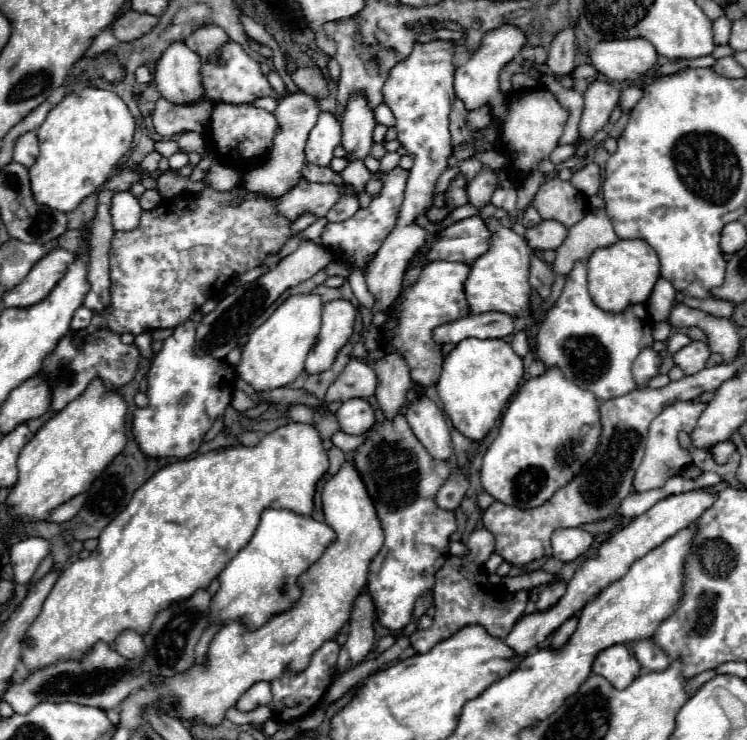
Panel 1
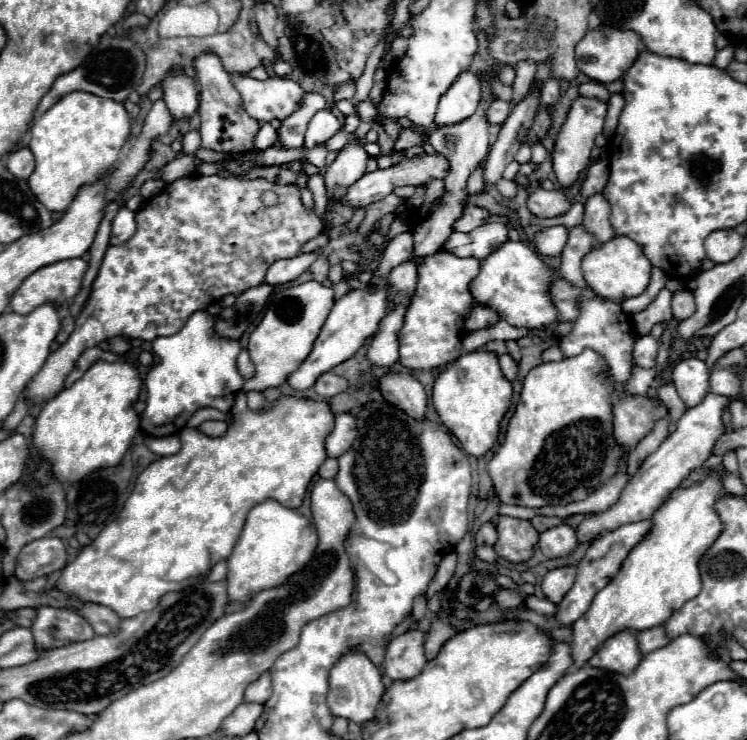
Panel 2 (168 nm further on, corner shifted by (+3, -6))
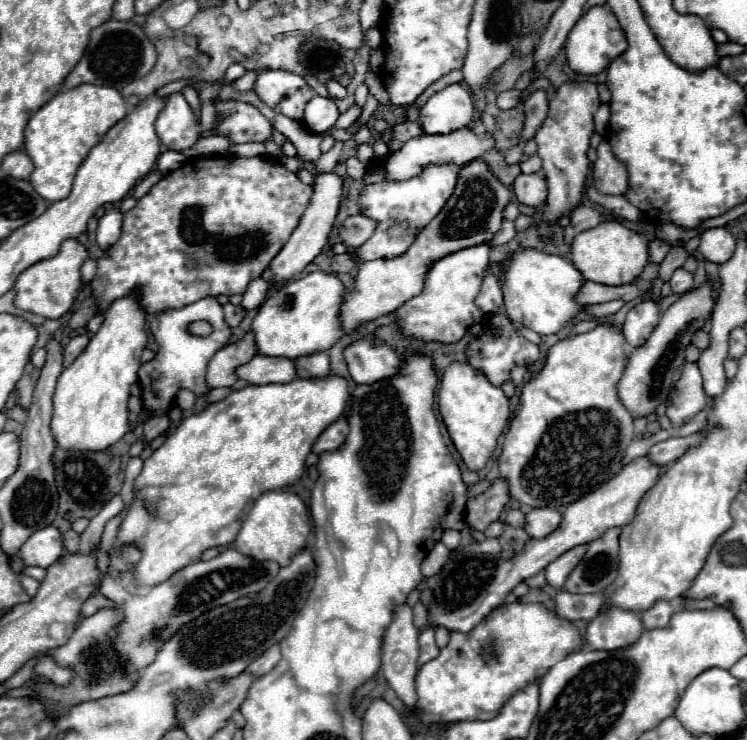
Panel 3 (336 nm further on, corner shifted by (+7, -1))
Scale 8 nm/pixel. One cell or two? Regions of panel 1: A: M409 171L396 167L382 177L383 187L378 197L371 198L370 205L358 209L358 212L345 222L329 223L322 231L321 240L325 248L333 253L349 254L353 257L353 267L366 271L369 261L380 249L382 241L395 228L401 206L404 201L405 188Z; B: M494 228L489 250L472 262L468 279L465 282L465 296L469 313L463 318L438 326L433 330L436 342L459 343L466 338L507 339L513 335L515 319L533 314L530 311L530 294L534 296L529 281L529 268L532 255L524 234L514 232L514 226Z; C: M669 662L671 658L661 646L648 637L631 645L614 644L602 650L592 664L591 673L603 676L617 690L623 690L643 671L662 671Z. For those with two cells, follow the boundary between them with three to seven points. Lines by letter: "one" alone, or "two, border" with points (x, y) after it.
A: one
B: two, border (469, 313), (494, 310), (508, 313), (515, 318)
C: two, border (631, 645), (630, 648), (643, 670)

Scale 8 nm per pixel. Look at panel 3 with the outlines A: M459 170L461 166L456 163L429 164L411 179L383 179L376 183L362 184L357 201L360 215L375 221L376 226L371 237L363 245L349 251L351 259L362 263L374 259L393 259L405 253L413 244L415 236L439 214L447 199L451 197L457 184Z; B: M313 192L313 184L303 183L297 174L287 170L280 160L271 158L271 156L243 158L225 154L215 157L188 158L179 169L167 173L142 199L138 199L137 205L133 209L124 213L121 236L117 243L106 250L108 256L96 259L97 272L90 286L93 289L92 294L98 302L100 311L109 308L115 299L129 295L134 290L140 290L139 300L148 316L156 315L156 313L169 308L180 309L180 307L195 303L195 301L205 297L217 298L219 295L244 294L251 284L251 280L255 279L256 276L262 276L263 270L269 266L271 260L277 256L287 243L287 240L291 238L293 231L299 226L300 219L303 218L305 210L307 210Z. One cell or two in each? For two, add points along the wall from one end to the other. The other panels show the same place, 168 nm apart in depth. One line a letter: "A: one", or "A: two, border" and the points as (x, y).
A: one
B: one

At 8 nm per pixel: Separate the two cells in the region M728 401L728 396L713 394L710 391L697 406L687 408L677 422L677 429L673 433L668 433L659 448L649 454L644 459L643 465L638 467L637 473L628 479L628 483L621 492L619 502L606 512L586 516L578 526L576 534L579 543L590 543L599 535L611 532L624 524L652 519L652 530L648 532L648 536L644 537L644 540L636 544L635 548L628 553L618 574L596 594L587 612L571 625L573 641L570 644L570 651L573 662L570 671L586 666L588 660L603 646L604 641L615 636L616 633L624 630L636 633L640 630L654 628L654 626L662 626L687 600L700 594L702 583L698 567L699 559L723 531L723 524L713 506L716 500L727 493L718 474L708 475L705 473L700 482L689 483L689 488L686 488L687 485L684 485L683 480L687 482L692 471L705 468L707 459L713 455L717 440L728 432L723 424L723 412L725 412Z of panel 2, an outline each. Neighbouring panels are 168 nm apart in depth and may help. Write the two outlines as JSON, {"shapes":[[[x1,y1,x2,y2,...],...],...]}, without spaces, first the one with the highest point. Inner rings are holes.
{"shapes":[[[708,392,697,406,687,408,687,411,679,418,677,429,668,433,664,442,649,454,637,469,637,473,628,479,623,487,619,502,611,506,606,512,586,516,576,530,579,543,590,543,599,535,611,532,631,522,652,519,653,513,664,504,671,492,684,486,685,480,689,480,689,474,694,470,703,470,707,459,713,455,713,449,717,440,728,431,723,424,723,412,729,401,728,396]],[[705,473,700,482,691,482,689,485,689,488,684,485,671,492,664,504,656,509,652,516,651,532,648,532,648,536,628,553,618,574,596,594,587,612,571,625,573,641,570,644,570,651,573,662,570,671,586,666,588,660,603,646,604,641,616,633,624,630,636,633,654,626,662,626,687,600,700,594,702,583,698,567,699,559,723,531,723,524,713,506,716,500,727,493,718,474]]]}

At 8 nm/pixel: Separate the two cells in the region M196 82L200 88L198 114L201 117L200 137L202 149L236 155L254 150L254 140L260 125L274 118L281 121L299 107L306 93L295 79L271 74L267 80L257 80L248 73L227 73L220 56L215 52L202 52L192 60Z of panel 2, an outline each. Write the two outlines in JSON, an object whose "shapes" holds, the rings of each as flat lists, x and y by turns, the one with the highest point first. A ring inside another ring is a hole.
{"shapes":[[[202,52,192,60,196,72,196,82,200,88,198,114,201,117,200,137,202,149,217,153,236,155,254,150,254,140,260,123,247,115,241,106,241,97,233,87,230,73,223,66,220,56,215,52]],[[239,72,230,73,230,78,241,97,241,106,260,124,274,118,281,121,290,116,306,93,295,79,274,74,264,81]]]}

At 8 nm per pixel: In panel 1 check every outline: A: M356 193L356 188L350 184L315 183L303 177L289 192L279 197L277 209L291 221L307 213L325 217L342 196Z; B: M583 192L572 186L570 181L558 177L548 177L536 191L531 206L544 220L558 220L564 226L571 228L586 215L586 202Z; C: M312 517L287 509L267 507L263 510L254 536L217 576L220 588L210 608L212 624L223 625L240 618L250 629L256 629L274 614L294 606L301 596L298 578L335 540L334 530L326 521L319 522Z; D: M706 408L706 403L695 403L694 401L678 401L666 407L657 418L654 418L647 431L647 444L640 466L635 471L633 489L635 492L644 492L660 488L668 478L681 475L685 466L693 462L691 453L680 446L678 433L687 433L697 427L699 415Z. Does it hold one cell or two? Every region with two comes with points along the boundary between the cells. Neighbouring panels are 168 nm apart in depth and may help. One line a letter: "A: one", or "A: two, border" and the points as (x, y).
A: one
B: one
C: one
D: one

